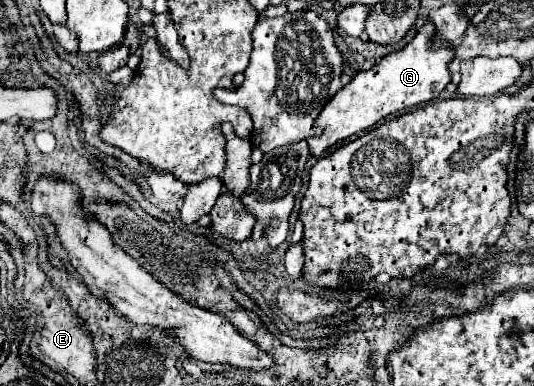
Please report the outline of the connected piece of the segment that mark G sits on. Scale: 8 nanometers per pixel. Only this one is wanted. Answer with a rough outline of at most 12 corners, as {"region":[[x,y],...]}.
{"region":[[425,22],[315,118],[321,156],[381,118],[439,98],[453,48]]}

